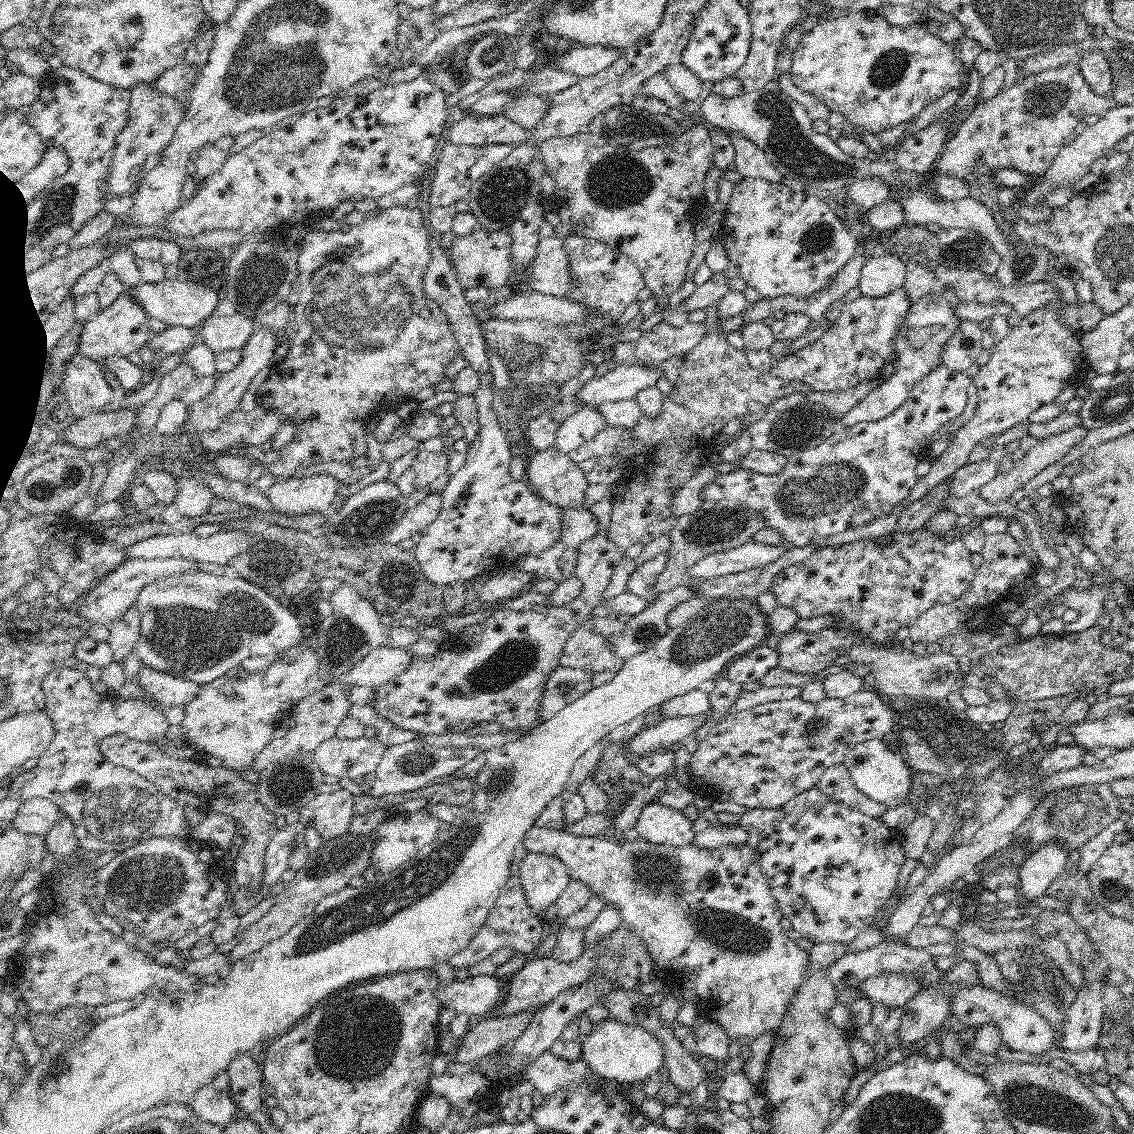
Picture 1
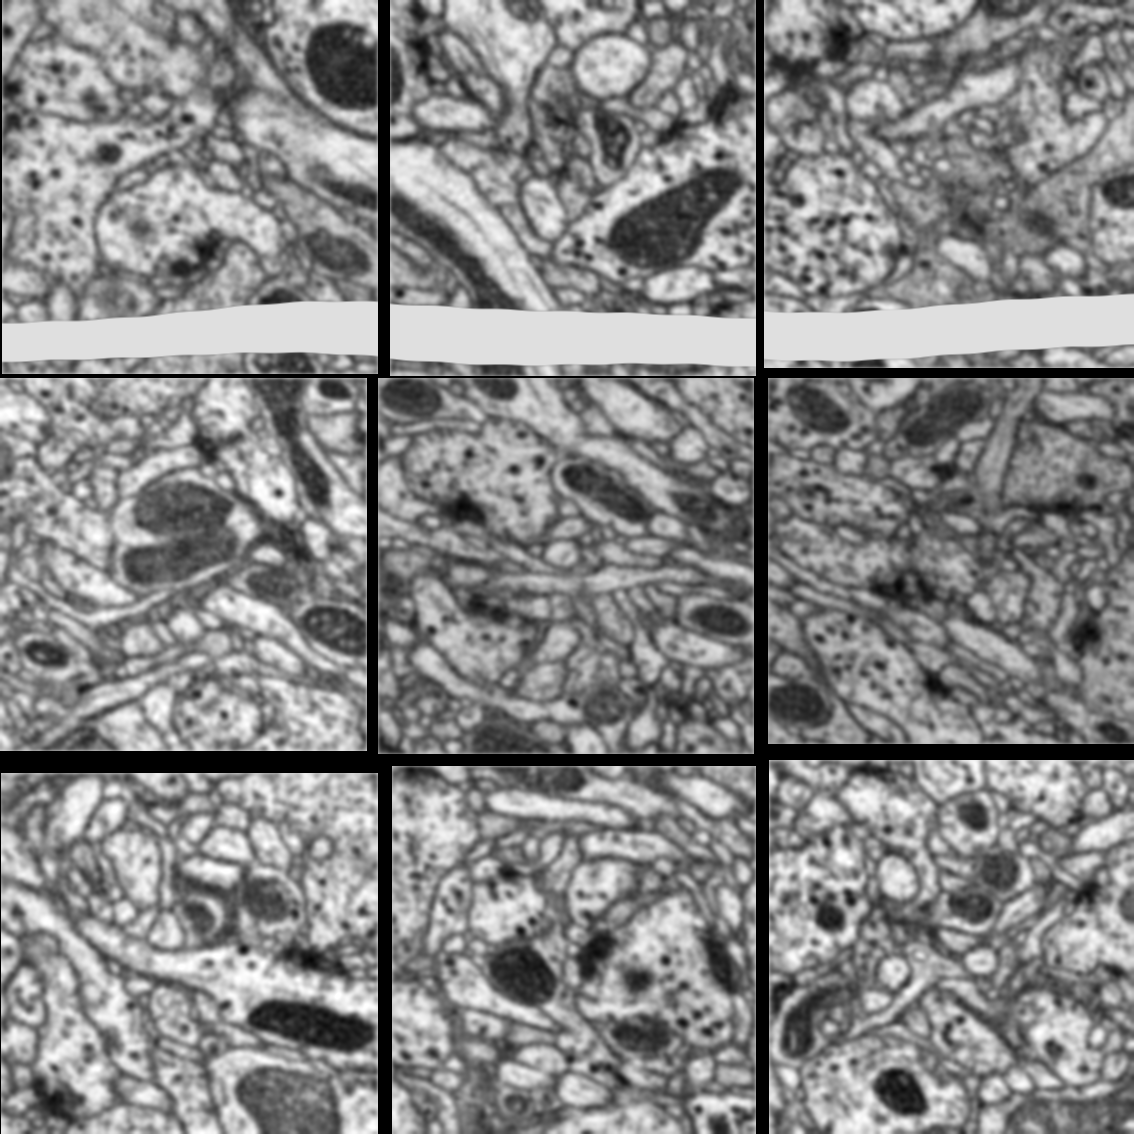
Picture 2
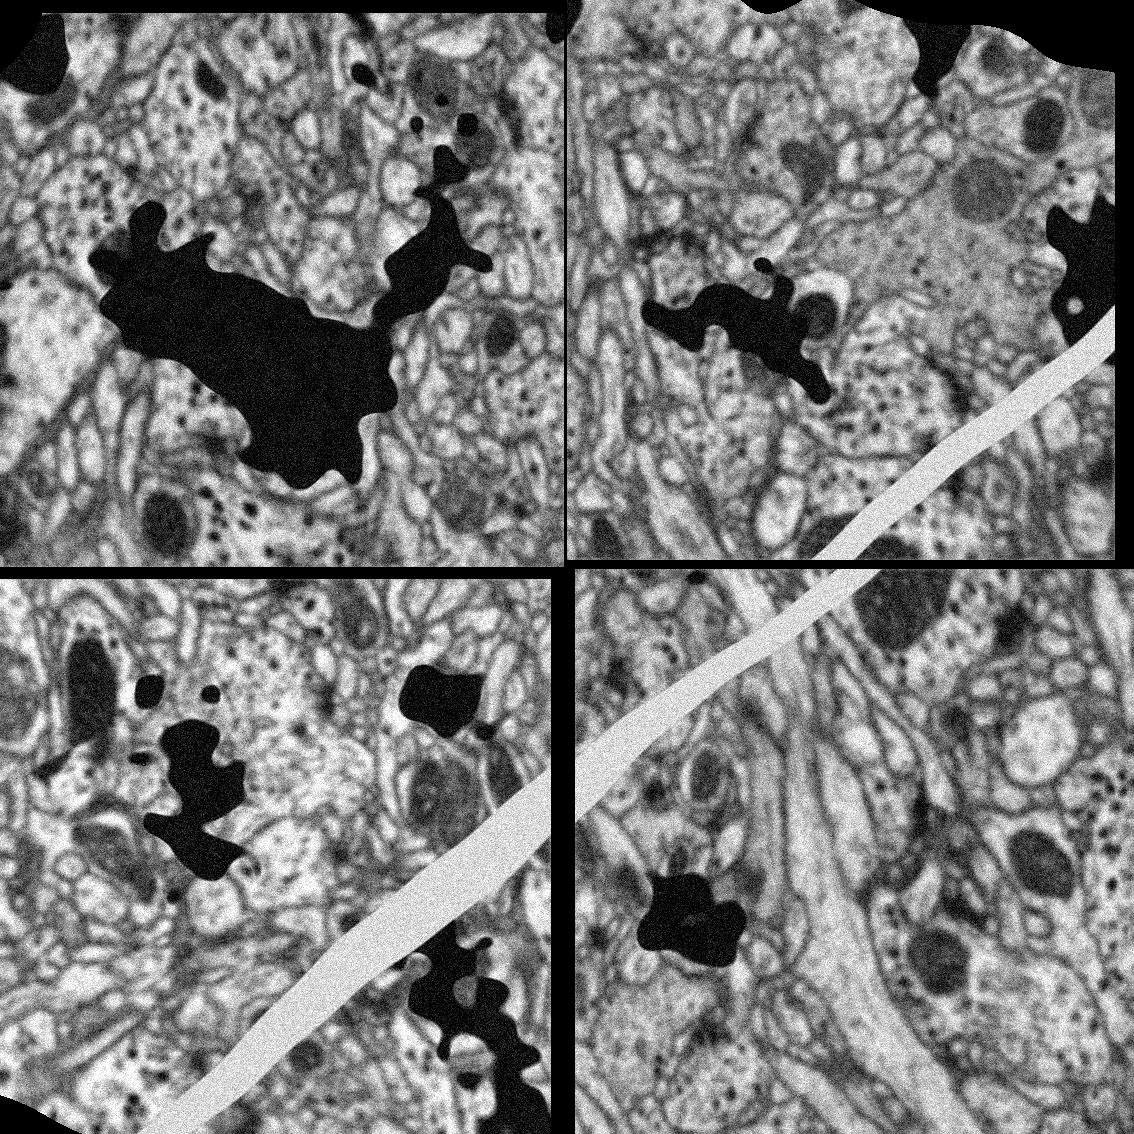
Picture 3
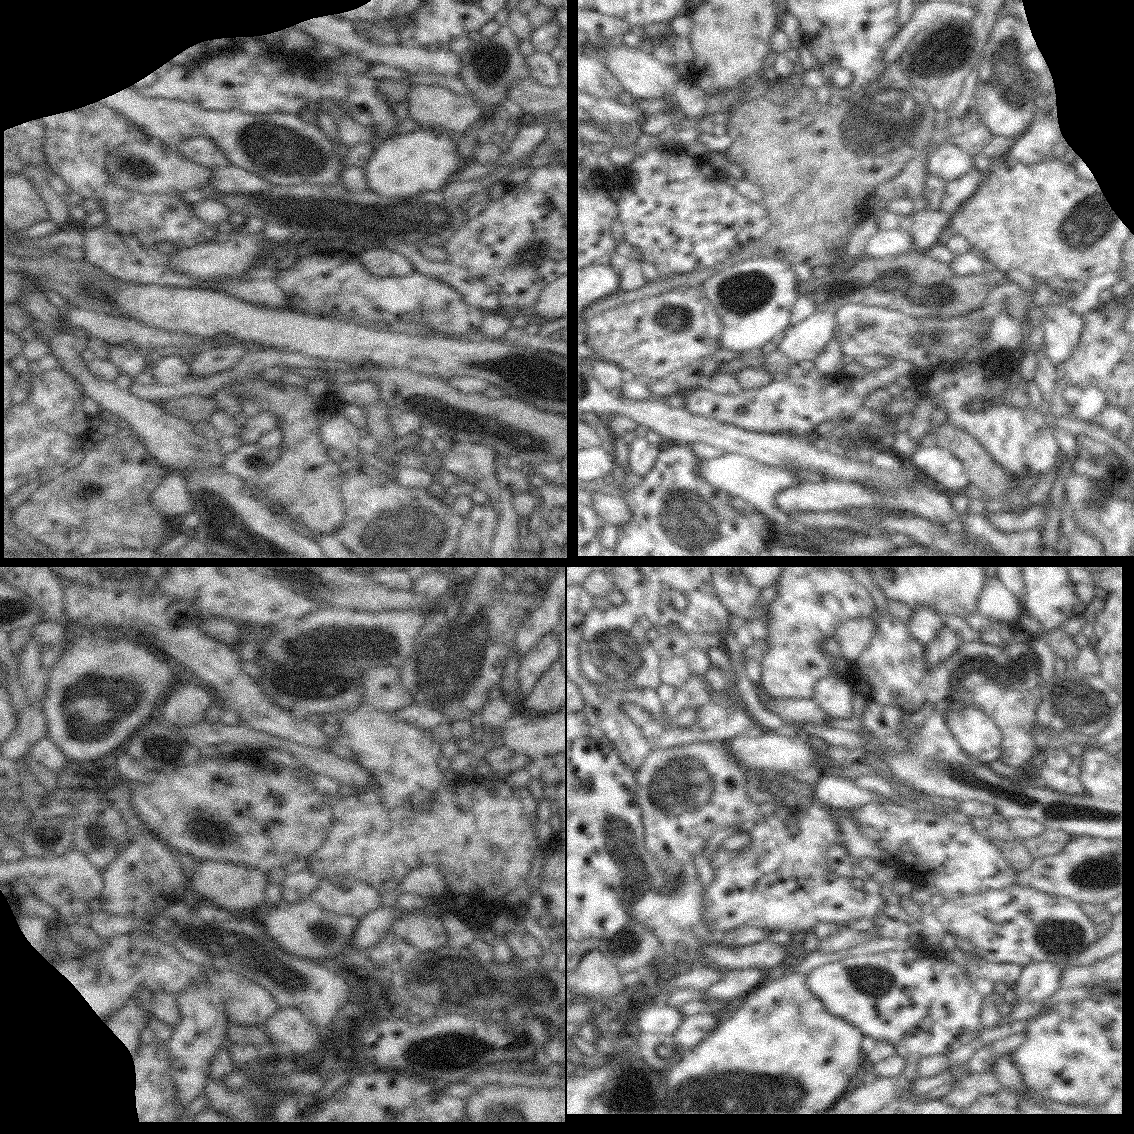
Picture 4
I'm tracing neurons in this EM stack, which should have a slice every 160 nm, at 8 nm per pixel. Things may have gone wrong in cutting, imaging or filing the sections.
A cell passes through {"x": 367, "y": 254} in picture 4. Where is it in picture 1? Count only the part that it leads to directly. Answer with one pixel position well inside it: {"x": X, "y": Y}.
{"x": 543, "y": 880}

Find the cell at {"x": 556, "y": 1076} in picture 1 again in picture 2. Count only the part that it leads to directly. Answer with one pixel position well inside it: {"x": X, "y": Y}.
{"x": 512, "y": 49}

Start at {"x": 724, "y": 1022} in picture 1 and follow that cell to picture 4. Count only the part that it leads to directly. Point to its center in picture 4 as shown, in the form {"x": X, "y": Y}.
{"x": 547, "y": 227}

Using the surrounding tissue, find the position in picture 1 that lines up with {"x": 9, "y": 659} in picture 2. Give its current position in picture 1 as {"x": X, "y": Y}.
{"x": 18, "y": 482}

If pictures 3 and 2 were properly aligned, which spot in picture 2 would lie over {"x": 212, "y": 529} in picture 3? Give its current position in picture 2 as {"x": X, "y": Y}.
{"x": 523, "y": 939}

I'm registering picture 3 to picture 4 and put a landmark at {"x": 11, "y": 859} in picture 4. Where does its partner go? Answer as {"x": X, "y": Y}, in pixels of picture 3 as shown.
{"x": 273, "y": 1105}

